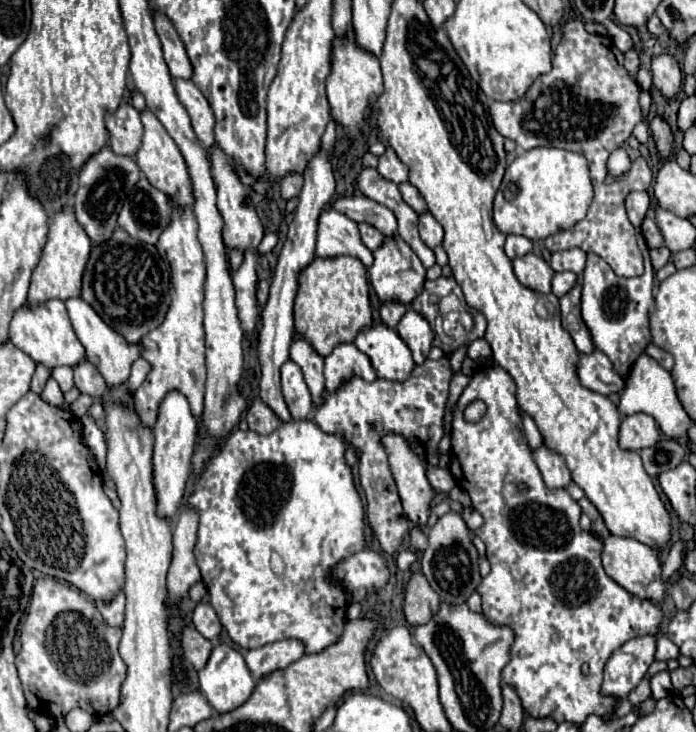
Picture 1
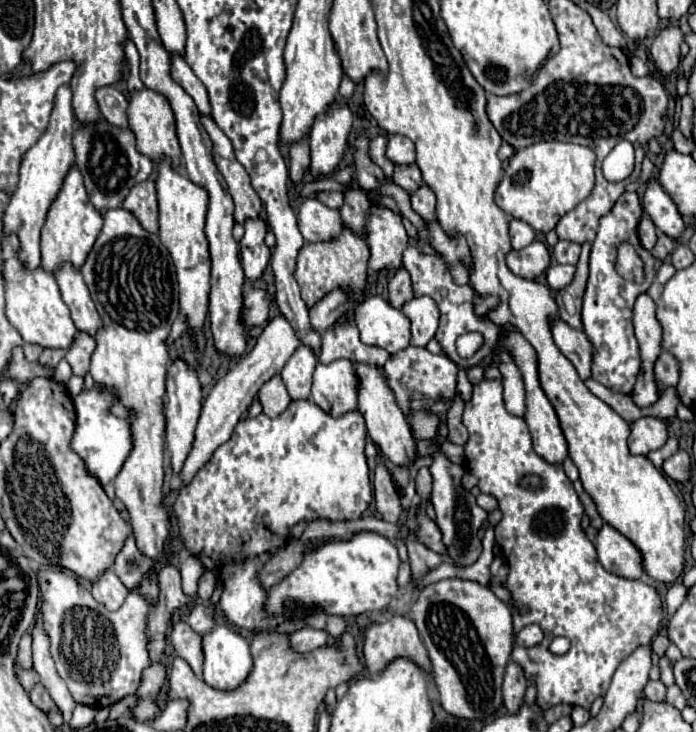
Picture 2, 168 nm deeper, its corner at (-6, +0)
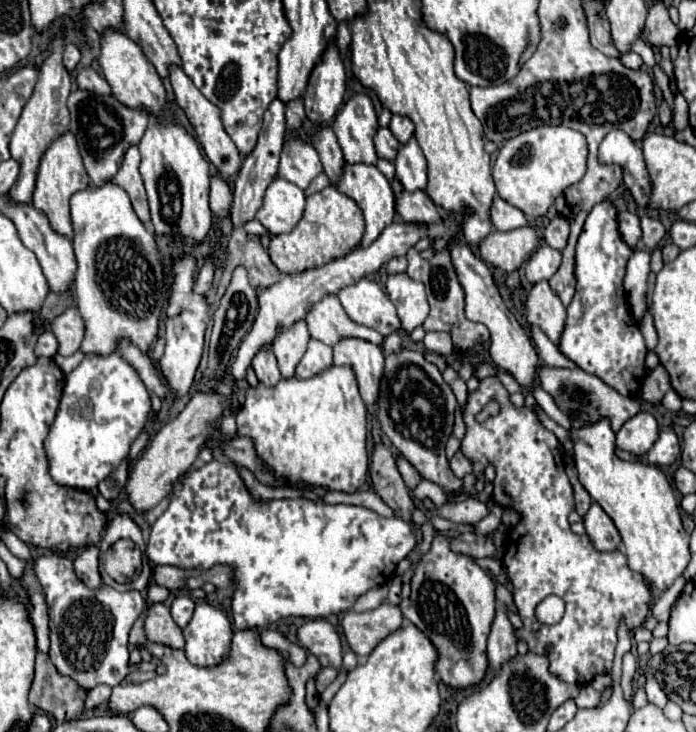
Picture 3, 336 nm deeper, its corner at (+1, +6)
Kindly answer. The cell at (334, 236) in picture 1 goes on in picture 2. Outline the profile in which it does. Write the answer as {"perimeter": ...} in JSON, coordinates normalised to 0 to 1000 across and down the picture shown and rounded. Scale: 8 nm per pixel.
{"perimeter":[[[441,270],[432,276],[427,287],[427,306],[430,306],[432,322],[438,325],[438,331],[476,328],[493,311],[487,287],[470,284],[467,279],[450,270]]]}

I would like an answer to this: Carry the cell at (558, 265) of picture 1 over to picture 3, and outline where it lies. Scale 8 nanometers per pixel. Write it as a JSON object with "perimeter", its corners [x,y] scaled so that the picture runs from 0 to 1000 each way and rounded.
{"perimeter":[[[799,295],[799,298],[784,309],[782,328],[784,328],[784,333],[787,333],[787,336],[793,336],[796,342],[807,342],[807,339],[813,339],[816,320],[819,320],[816,301],[813,301],[813,298],[807,298],[807,295]]]}

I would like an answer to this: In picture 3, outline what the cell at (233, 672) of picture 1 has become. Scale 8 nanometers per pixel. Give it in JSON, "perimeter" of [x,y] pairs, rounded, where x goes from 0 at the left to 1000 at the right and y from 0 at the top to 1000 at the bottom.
{"perimeter":[[[282,825],[273,852],[264,858],[267,896],[279,910],[313,907],[325,891],[330,891],[333,852],[328,842],[302,825]]]}

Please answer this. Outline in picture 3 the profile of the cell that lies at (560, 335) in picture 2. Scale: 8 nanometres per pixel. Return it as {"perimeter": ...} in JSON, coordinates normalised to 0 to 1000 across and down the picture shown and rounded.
{"perimeter":[[[779,383],[764,391],[756,410],[759,440],[773,445],[796,470],[802,470],[807,459],[807,448],[813,443],[813,421],[805,407],[790,396],[787,385]]]}

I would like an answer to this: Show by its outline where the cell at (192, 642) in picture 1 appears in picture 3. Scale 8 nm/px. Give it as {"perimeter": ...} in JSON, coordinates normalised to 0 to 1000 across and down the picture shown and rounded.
{"perimeter":[[[221,825],[213,831],[213,844],[210,844],[207,858],[210,858],[210,869],[216,877],[236,880],[236,883],[256,885],[256,888],[264,888],[267,883],[261,858],[250,852],[244,833],[236,825]]]}

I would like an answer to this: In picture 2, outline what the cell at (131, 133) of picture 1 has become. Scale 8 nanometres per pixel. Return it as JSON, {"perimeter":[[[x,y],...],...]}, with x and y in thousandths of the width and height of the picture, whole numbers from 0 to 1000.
{"perimeter":[[[148,117],[136,123],[136,137],[145,150],[145,158],[165,172],[185,172],[180,161],[180,145],[185,142],[180,128],[171,126],[165,117]]]}

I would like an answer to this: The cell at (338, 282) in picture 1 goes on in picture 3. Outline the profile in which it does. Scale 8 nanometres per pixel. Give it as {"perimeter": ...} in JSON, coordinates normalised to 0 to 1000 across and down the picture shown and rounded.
{"perimeter":[[[468,254],[440,270],[437,295],[417,320],[391,322],[385,347],[402,372],[420,377],[422,372],[434,372],[434,366],[457,366],[457,361],[468,361],[468,355],[480,355],[480,350],[497,350],[509,333],[517,333],[520,322],[523,298],[514,281],[480,254]]]}

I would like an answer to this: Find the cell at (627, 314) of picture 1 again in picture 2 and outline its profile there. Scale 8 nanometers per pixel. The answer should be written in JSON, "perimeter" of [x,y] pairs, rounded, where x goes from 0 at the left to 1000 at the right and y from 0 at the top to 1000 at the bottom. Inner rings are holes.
{"perimeter":[[[898,262],[892,270],[884,276],[884,281],[861,301],[858,322],[849,336],[849,366],[846,366],[846,385],[838,407],[838,423],[835,423],[835,437],[838,437],[838,454],[852,470],[852,497],[849,497],[849,516],[864,522],[881,536],[889,538],[907,538],[915,511],[921,505],[921,484],[918,484],[918,470],[912,464],[909,454],[909,413],[915,402],[930,396],[941,380],[943,367],[938,366],[938,350],[918,331],[915,325],[915,303],[921,298],[921,273],[912,262]],[[892,331],[901,331],[912,339],[918,352],[927,361],[927,383],[921,388],[901,385],[895,383],[886,369],[884,369],[884,355],[886,355],[886,339]]]}

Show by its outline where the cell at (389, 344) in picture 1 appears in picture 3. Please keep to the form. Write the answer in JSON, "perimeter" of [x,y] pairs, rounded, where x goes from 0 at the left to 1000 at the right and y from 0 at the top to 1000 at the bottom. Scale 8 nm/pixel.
{"perimeter":[[[520,380],[511,388],[489,396],[486,407],[497,429],[511,443],[532,445],[540,454],[549,454],[552,462],[575,451],[575,437],[566,415],[537,383]]]}

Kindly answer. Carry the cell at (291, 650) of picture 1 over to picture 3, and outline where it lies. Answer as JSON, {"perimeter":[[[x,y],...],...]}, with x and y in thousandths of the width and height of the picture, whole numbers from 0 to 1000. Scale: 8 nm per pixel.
{"perimeter":[[[463,844],[443,847],[428,858],[425,869],[431,883],[440,885],[445,893],[451,893],[463,910],[480,910],[480,913],[489,910],[491,904],[489,872],[471,847]]]}

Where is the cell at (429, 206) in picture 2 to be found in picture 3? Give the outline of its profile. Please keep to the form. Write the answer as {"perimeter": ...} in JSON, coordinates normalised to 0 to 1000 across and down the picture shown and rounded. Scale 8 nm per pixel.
{"perimeter":[[[592,189],[583,199],[575,199],[566,227],[569,227],[569,243],[578,251],[578,257],[583,257],[583,262],[598,262],[612,257],[615,251],[612,219],[598,197],[598,189]]]}

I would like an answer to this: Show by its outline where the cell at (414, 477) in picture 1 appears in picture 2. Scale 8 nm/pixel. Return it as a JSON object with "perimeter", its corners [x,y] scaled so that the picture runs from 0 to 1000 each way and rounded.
{"perimeter":[[[507,495],[510,514],[513,514],[513,541],[516,541],[516,560],[524,566],[527,587],[536,604],[545,609],[547,620],[556,623],[570,637],[591,637],[596,628],[596,604],[588,593],[588,579],[582,577],[582,566],[570,555],[570,546],[565,541],[565,533],[556,525],[556,514],[550,500],[542,497],[522,497]]]}

